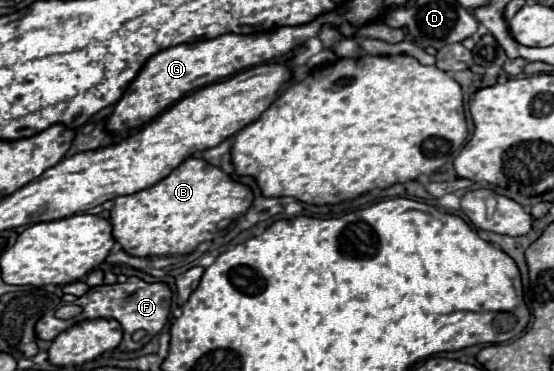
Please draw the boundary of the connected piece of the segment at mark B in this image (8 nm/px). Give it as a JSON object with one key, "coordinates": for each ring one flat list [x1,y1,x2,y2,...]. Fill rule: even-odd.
{"coordinates":[[191,157,157,185,115,199,111,209,113,237,135,257,183,255,191,253,203,241,199,235,217,229,217,223,223,219,243,215,251,203,253,191,247,185,233,181,205,159]]}

